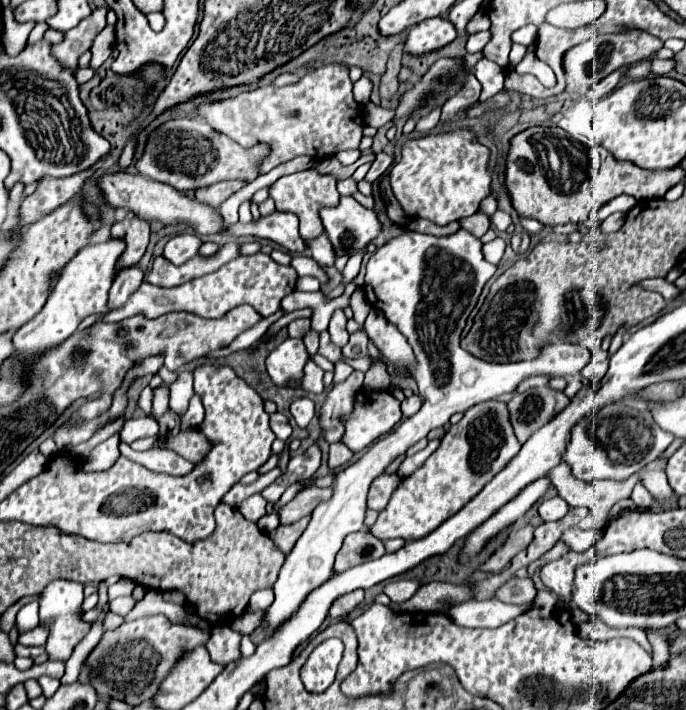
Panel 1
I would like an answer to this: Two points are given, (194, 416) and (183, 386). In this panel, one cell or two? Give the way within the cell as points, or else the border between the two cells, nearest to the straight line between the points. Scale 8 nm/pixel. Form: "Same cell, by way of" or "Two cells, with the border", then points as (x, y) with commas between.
Two cells, with the border (180, 417), (182, 417), (187, 412), (187, 409), (189, 408), (189, 403), (193, 395), (196, 394)

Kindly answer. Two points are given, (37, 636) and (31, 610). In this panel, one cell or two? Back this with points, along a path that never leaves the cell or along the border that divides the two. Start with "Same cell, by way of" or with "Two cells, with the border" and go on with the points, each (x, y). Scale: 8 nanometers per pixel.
Two cells, with the border (19, 636), (41, 625)

